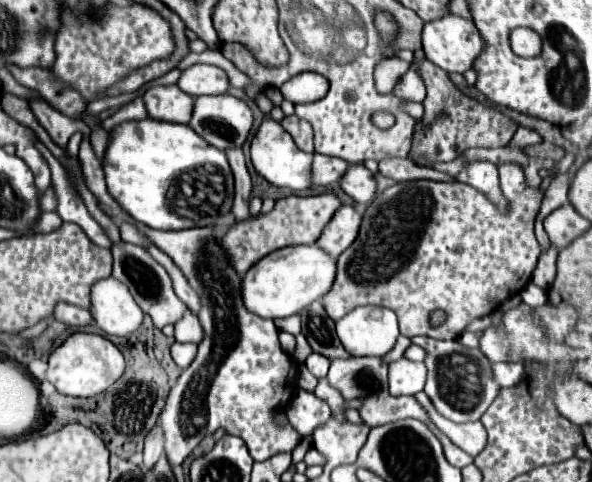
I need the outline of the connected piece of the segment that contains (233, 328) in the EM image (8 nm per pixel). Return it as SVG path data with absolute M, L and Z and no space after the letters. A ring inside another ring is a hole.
M84 138L80 144L78 160L86 186L98 198L98 202L110 208L114 218L134 224L154 246L168 254L200 296L198 320L204 330L204 338L198 344L194 362L172 386L166 406L156 422L164 434L164 456L168 458L170 466L180 466L184 458L200 444L200 440L206 434L214 434L218 428L226 428L228 434L240 436L256 462L264 462L278 452L294 450L300 442L298 432L294 432L292 426L278 428L274 424L274 416L286 406L286 402L290 402L294 390L298 390L296 366L290 356L282 352L274 322L252 314L244 306L242 276L234 270L228 252L214 236L214 228L206 226L176 232L152 230L126 214L110 196L102 164L94 156L88 138Z

